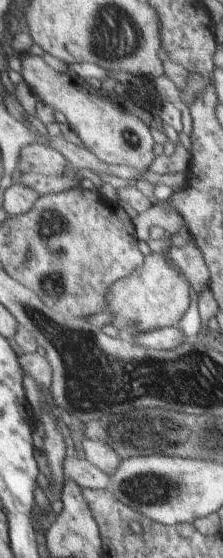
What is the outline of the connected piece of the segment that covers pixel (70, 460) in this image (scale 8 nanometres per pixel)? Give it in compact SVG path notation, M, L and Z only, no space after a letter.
M69 454L65 460L65 475L84 489L108 489L110 476L88 459Z

